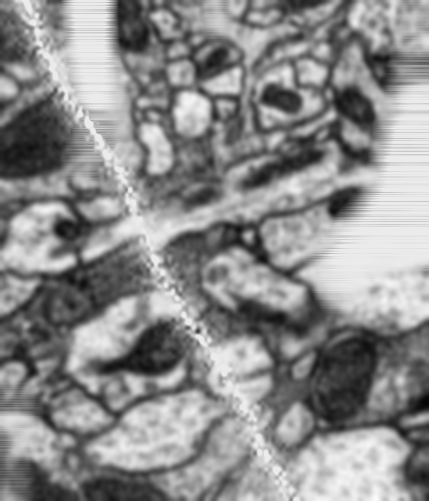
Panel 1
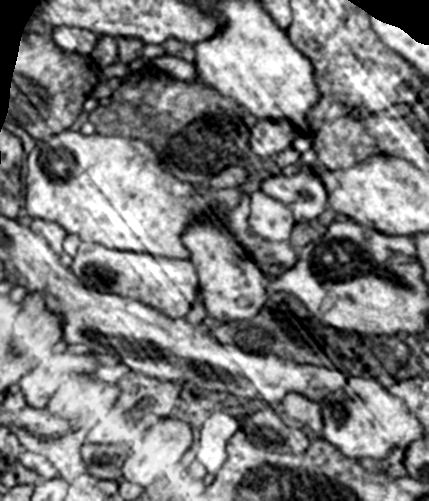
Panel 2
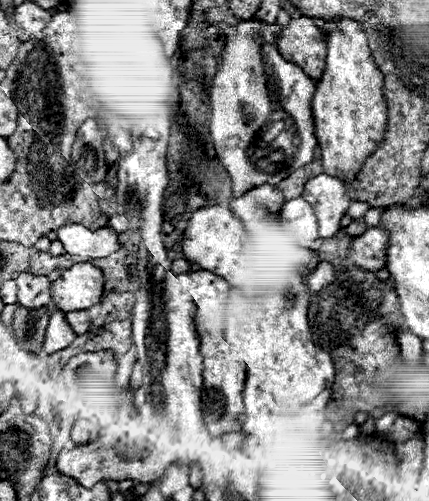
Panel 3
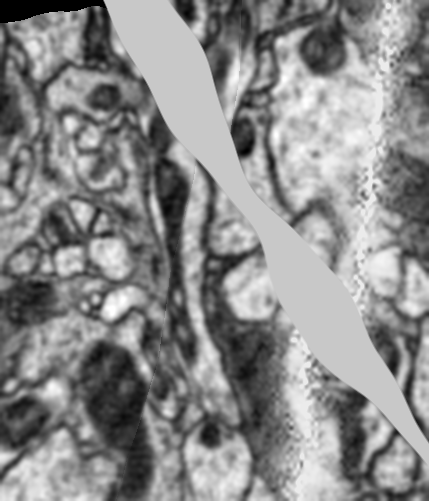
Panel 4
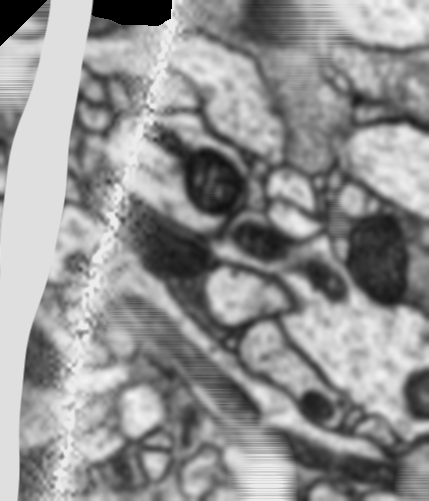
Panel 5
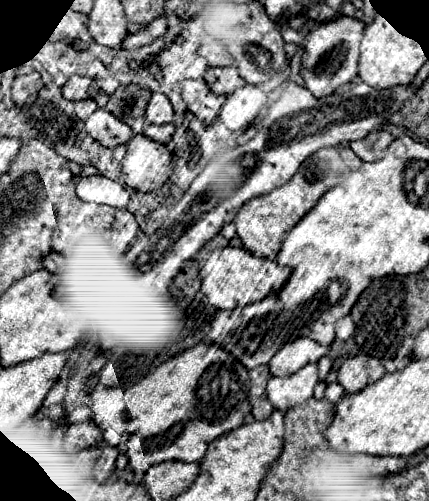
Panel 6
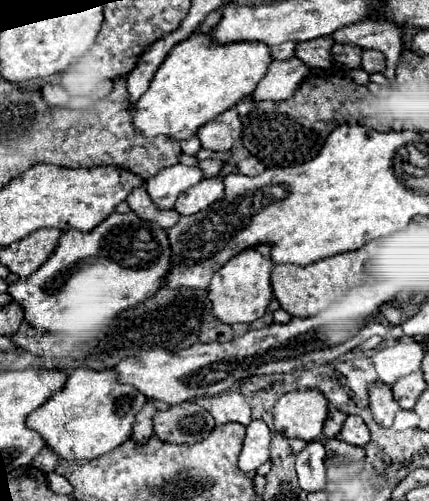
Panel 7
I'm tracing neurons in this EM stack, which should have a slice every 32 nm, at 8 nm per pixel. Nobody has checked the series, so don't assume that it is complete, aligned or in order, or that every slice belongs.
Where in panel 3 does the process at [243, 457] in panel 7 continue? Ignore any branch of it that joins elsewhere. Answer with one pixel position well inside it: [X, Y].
[77, 241]

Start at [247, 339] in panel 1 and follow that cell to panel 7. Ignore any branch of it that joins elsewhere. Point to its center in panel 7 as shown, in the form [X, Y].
[204, 194]

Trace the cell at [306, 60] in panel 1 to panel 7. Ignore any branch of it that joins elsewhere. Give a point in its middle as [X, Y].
[407, 388]

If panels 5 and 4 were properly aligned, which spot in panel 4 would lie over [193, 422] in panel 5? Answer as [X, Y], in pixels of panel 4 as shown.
[132, 210]

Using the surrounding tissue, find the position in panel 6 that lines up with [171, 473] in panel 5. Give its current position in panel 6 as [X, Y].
[173, 100]

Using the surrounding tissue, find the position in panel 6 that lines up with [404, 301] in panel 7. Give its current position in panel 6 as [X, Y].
[299, 129]

